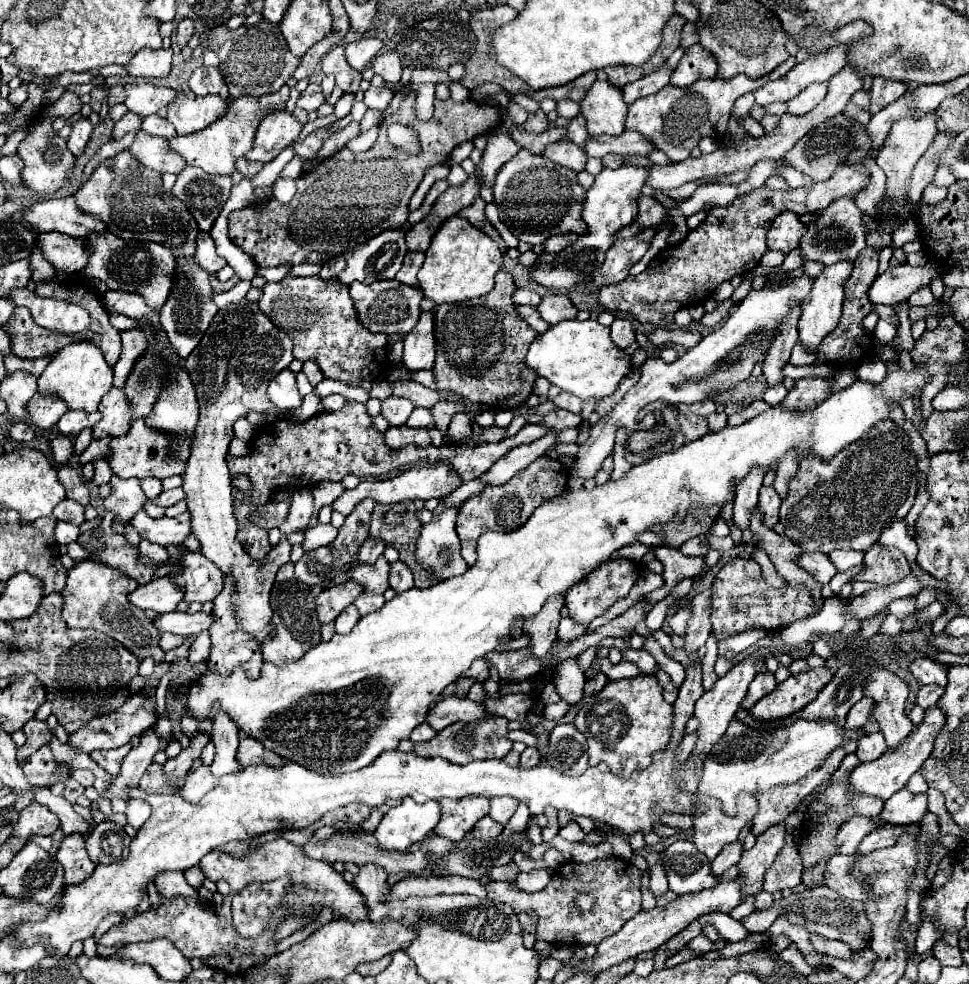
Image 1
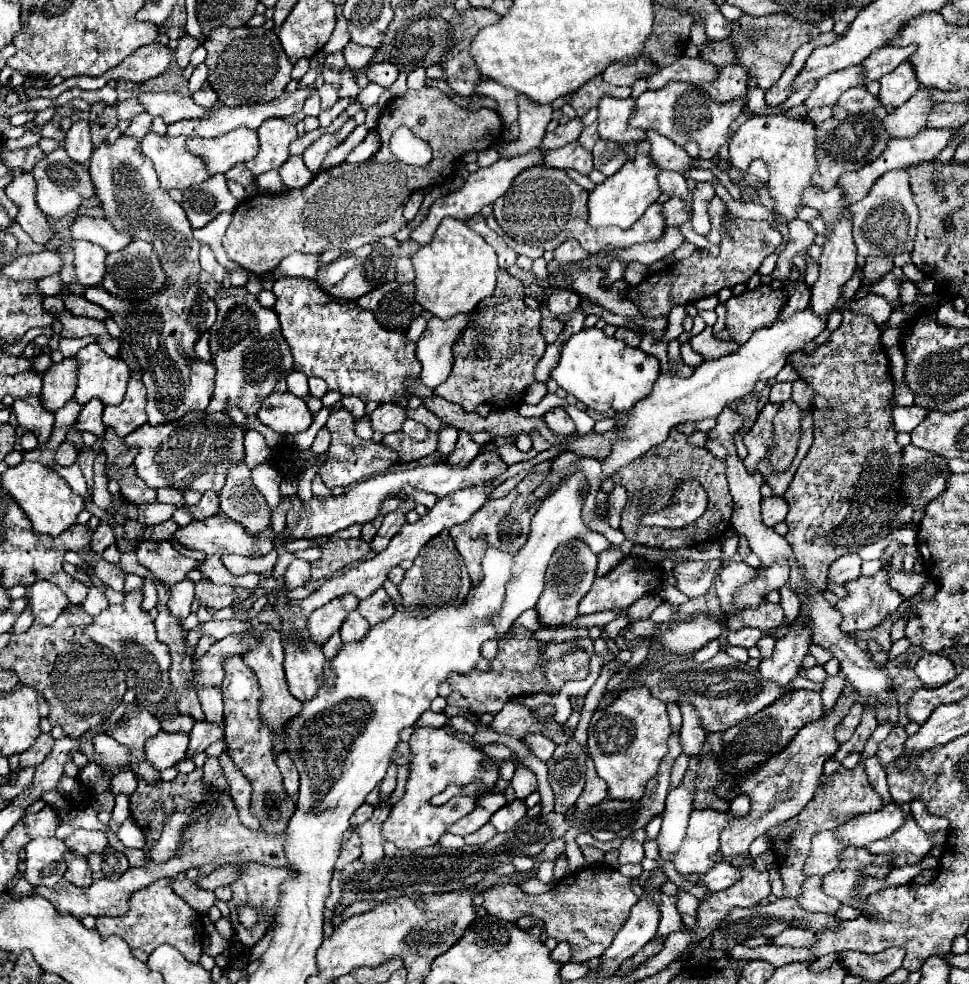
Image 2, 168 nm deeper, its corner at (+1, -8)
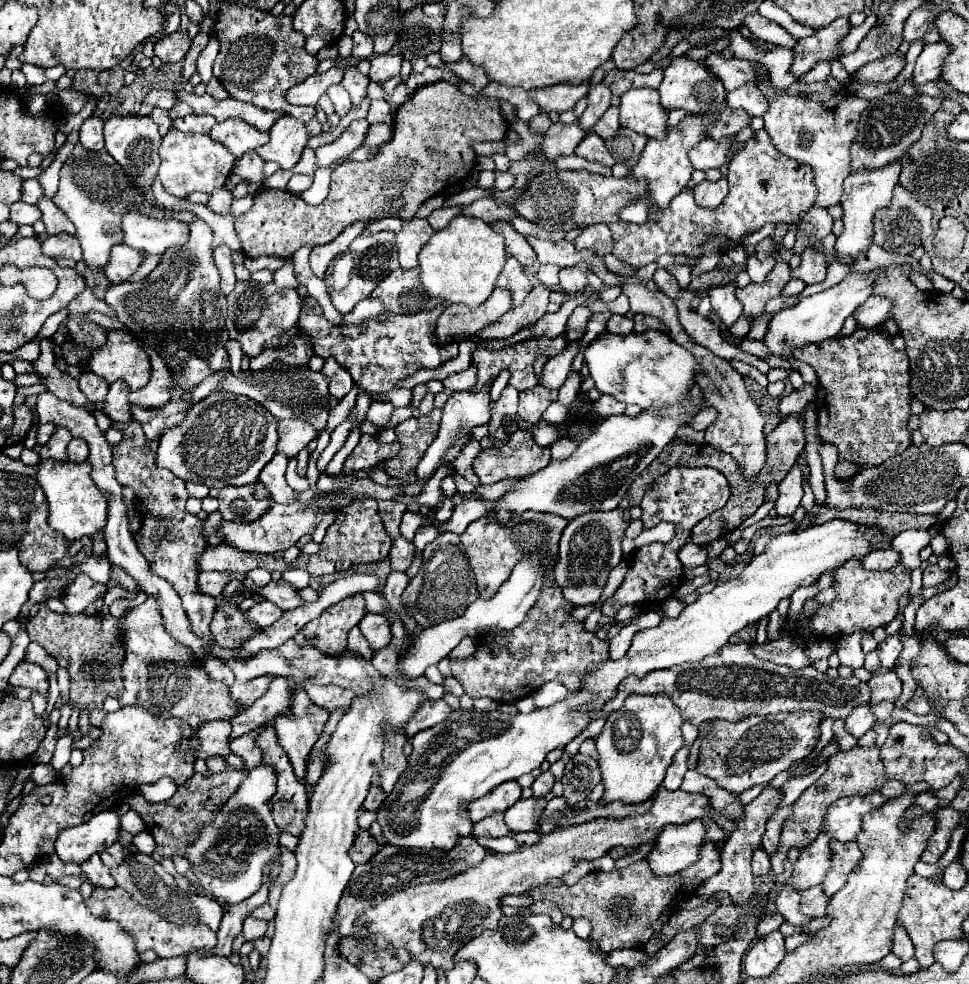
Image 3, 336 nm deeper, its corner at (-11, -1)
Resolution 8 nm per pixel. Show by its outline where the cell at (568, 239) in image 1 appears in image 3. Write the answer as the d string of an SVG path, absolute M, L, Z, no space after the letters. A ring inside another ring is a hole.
M592 224L586 226L582 230L582 234L574 240L574 248L576 250L584 250L584 248L596 248L600 250L600 254L604 254L608 250L608 254L612 252L612 234L608 230L608 226L604 224Z

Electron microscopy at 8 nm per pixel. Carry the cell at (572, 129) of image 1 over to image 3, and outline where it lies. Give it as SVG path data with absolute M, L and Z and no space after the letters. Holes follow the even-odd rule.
M610 106L610 108L604 112L604 116L598 120L598 124L594 126L594 132L600 134L600 136L606 140L606 138L614 136L618 128L620 128L620 124L618 124L618 108Z

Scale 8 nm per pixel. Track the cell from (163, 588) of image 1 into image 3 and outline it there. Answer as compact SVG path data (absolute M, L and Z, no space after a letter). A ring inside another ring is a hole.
M200 572L198 576L198 588L202 594L220 598L224 586L230 582L230 574L226 572Z

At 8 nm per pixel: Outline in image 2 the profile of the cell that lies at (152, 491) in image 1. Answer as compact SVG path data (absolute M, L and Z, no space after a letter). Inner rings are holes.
M168 487L158 491L158 503L174 503L174 505L178 505L178 507L186 505L182 491L178 491L178 489L168 489Z

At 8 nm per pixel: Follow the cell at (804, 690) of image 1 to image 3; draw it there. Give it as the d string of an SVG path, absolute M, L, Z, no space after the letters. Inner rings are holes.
M782 712L772 716L748 716L740 722L714 720L708 736L702 742L702 752L696 764L700 774L716 780L720 788L732 794L762 784L766 786L776 774L788 770L798 760L804 760L818 744L820 722L824 716L798 716L800 712Z

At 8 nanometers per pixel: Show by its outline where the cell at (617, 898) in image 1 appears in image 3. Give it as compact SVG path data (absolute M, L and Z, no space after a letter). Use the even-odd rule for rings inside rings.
M712 842L704 844L700 850L700 860L685 870L671 876L654 876L648 868L646 860L638 860L632 866L612 870L612 872L590 872L582 880L578 880L574 886L540 886L532 888L528 896L536 900L550 900L554 902L564 916L570 918L586 918L592 924L592 936L590 942L598 944L600 954L608 954L612 950L620 948L642 948L648 938L664 926L664 922L670 918L672 900L676 898L676 904L694 894L696 888L714 876L720 870L720 850L714 848Z

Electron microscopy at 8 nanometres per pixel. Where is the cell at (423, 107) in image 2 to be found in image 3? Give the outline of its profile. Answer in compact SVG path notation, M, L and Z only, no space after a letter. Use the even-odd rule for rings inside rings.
M448 82L422 86L398 106L394 116L394 136L372 160L344 162L332 172L330 192L322 204L308 206L300 196L290 194L288 190L262 188L254 196L252 208L236 218L242 252L250 258L290 258L304 244L328 244L312 240L332 242L346 226L376 220L378 214L388 210L392 200L402 196L404 204L400 206L398 218L412 220L424 200L470 174L476 160L472 142L504 140L506 132L508 122L502 116L496 98L476 100Z

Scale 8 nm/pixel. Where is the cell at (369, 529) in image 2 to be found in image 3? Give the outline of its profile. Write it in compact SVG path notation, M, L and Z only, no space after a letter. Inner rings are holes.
M378 500L378 512L388 536L398 538L400 536L398 526L402 522L402 514L406 512L406 504L400 500Z

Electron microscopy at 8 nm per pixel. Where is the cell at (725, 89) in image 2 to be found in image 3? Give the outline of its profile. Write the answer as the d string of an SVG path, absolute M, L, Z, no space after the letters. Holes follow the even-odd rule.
M746 84L732 90L726 96L726 100L728 100L728 106L744 108L750 116L762 116L768 110L768 100L756 84Z

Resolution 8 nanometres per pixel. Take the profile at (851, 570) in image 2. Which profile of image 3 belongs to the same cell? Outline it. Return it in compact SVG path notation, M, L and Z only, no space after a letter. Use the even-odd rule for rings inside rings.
M872 550L870 554L858 558L858 562L868 568L868 570L890 570L892 566L896 566L896 562L900 560L900 556L894 550Z

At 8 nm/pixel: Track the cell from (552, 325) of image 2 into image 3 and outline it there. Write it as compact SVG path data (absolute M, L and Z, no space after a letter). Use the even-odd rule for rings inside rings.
M578 306L578 308L570 314L568 324L566 324L566 332L564 332L564 336L566 336L568 342L580 340L580 338L584 336L586 324L588 324L590 316L592 316L592 312L590 312L586 306Z

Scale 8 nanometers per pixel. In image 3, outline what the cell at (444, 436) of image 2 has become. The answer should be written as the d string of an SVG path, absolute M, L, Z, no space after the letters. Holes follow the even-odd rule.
M484 388L482 392L470 392L470 390L466 390L466 392L454 392L452 398L444 406L444 416L442 416L442 422L440 422L438 436L436 436L436 440L432 442L432 446L428 448L428 452L424 454L422 462L416 468L418 480L422 484L426 484L430 480L430 476L438 470L438 466L440 466L446 450L452 448L460 438L470 436L472 434L472 428L482 426L488 420L490 420L490 394L488 394L488 388Z

